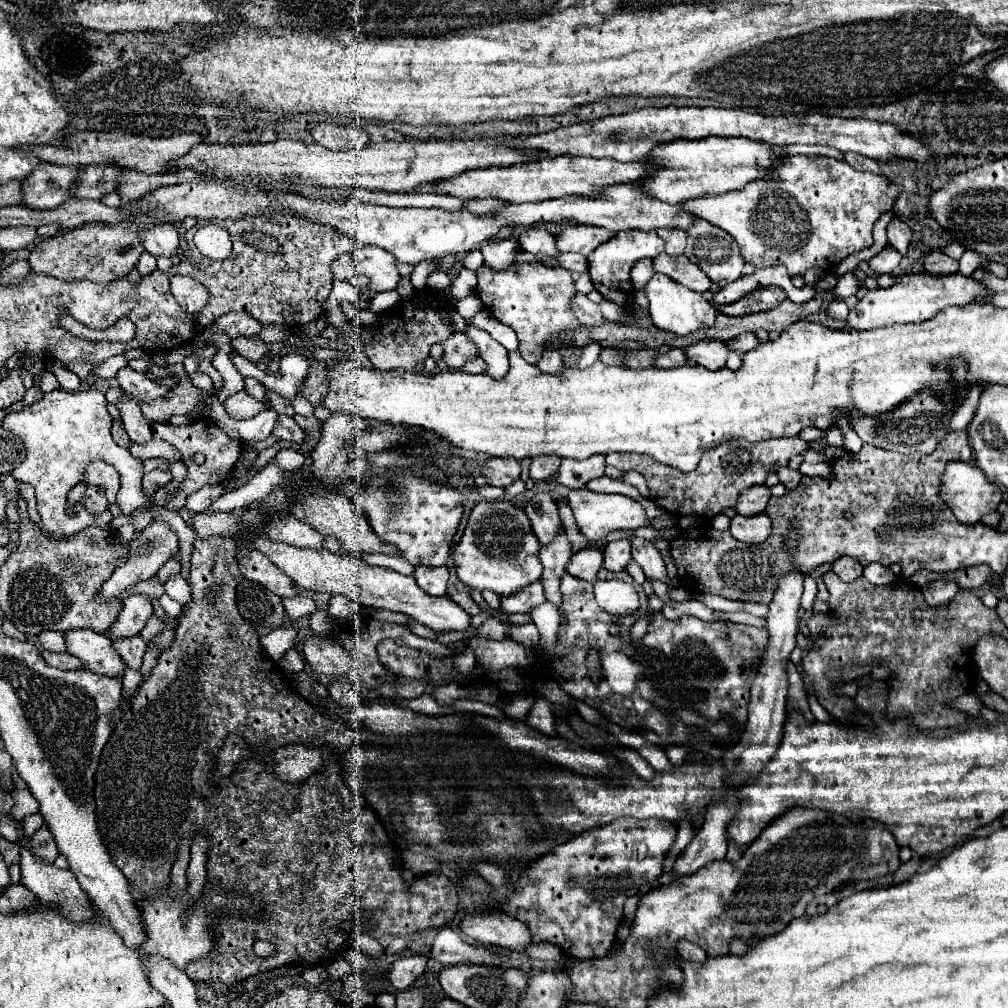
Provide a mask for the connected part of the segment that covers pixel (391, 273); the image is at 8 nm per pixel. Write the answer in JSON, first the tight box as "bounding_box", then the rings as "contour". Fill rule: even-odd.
{"bounding_box":[352,246,400,296],"contour":[[[358,246],[352,252],[352,260],[356,264],[356,272],[368,278],[368,296],[396,290],[400,282],[400,274],[396,270],[396,258],[378,246]]]}

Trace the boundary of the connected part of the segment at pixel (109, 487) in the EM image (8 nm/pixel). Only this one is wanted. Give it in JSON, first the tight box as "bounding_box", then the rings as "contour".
{"bounding_box":[84,462,120,504],"contour":[[[92,462],[92,464],[88,464],[84,482],[104,488],[104,494],[108,496],[110,504],[116,502],[116,492],[120,488],[120,474],[116,472],[114,466],[110,466],[106,462]]]}

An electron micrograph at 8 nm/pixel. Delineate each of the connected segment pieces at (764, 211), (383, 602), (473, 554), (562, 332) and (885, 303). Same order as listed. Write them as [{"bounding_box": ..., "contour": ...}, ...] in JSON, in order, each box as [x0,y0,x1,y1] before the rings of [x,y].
[{"bounding_box":[678,156,902,276],"contour":[[[784,156],[772,178],[750,182],[744,190],[730,190],[728,194],[704,194],[704,198],[690,198],[678,206],[696,218],[712,222],[728,232],[740,246],[740,256],[754,268],[786,266],[790,276],[804,274],[808,268],[830,268],[842,262],[848,254],[872,246],[872,228],[876,220],[894,208],[902,188],[880,174],[858,172],[842,160],[826,156]]]},{"bounding_box":[252,536,472,632],"contour":[[[266,536],[256,538],[256,542],[252,542],[252,546],[254,546],[254,550],[268,556],[300,588],[314,590],[314,592],[328,592],[328,594],[344,594],[360,606],[402,612],[402,614],[418,620],[420,624],[430,626],[436,632],[448,632],[448,630],[466,632],[470,628],[472,616],[466,610],[462,610],[458,604],[454,604],[448,596],[426,594],[424,590],[418,588],[418,584],[412,576],[402,576],[390,568],[370,566],[362,558],[356,558],[356,556],[334,554],[334,552],[328,552],[326,548],[304,550],[304,548],[288,546],[282,542],[272,542]]]},{"bounding_box":[454,500,542,596],"contour":[[[482,500],[472,508],[466,530],[454,550],[456,576],[468,588],[510,596],[542,576],[538,552],[540,542],[534,538],[534,530],[522,508],[508,500]]]},{"bounding_box":[476,250,582,364],"contour":[[[520,250],[506,270],[494,270],[494,268],[482,264],[476,274],[478,274],[476,294],[484,302],[484,308],[490,310],[496,320],[514,328],[514,332],[520,340],[518,350],[526,362],[536,364],[540,354],[556,338],[560,342],[554,346],[560,350],[564,360],[580,358],[582,348],[570,346],[564,342],[568,332],[580,328],[580,322],[572,312],[572,298],[576,294],[576,288],[574,288],[572,274],[566,268],[546,266],[540,262],[538,256]]]},{"bounding_box":[846,272,992,330],"contour":[[[960,272],[948,276],[932,276],[932,274],[904,274],[898,278],[898,284],[892,288],[868,290],[866,296],[850,310],[846,328],[856,330],[872,330],[890,324],[908,324],[908,322],[924,322],[936,316],[946,306],[966,306],[980,298],[988,298],[992,290],[988,290],[982,282],[974,278],[962,276]]]}]

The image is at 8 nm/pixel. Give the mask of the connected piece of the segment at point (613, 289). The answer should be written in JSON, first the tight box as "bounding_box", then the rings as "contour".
{"bounding_box":[588,230,664,324],"contour":[[[628,230],[618,232],[612,240],[600,244],[590,256],[588,256],[588,274],[596,286],[596,290],[610,302],[622,308],[618,324],[632,324],[638,314],[634,308],[634,286],[630,282],[630,270],[632,266],[642,258],[656,258],[660,252],[664,252],[664,242],[654,232],[642,232],[642,230]]]}

